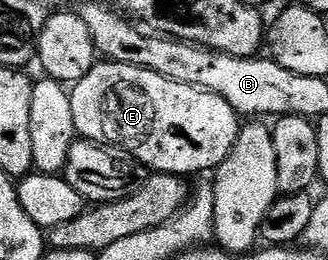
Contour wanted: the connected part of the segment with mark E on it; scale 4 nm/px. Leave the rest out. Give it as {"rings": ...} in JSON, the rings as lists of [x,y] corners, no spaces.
{"rings":[[[107,60],[97,61],[96,65],[90,68],[90,72],[86,76],[82,76],[82,80],[74,83],[70,93],[72,95],[72,107],[74,108],[74,124],[76,125],[77,135],[81,139],[107,144],[112,148],[119,148],[123,153],[139,160],[143,166],[147,166],[149,171],[158,174],[189,176],[188,174],[200,174],[203,170],[208,170],[208,172],[215,171],[216,167],[221,166],[226,160],[226,156],[230,156],[230,152],[236,143],[236,137],[240,135],[241,119],[238,117],[236,110],[230,108],[230,104],[222,96],[211,94],[209,90],[201,90],[198,86],[178,84],[158,72],[147,70],[146,68],[138,68],[130,64],[110,62]]]}

